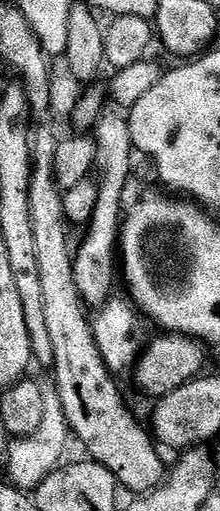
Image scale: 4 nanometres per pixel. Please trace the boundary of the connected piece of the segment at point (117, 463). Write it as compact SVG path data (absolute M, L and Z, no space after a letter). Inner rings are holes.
M50 129L37 130L32 141L34 151L34 170L30 180L30 206L32 207L32 233L36 235L36 259L40 262L40 283L44 290L44 321L48 323L48 335L52 338L54 351L54 381L58 384L56 398L63 407L67 417L69 432L87 449L89 460L98 462L117 479L123 490L131 489L131 494L141 495L151 493L166 480L168 465L162 462L159 446L156 444L151 430L146 429L134 418L132 410L126 406L122 393L118 390L115 374L104 363L104 359L98 350L98 344L94 339L94 327L91 318L86 317L87 306L82 300L80 291L76 287L76 275L74 274L74 253L72 245L70 249L71 226L64 215L63 190L58 188L54 178L54 156L59 138L54 137Z

